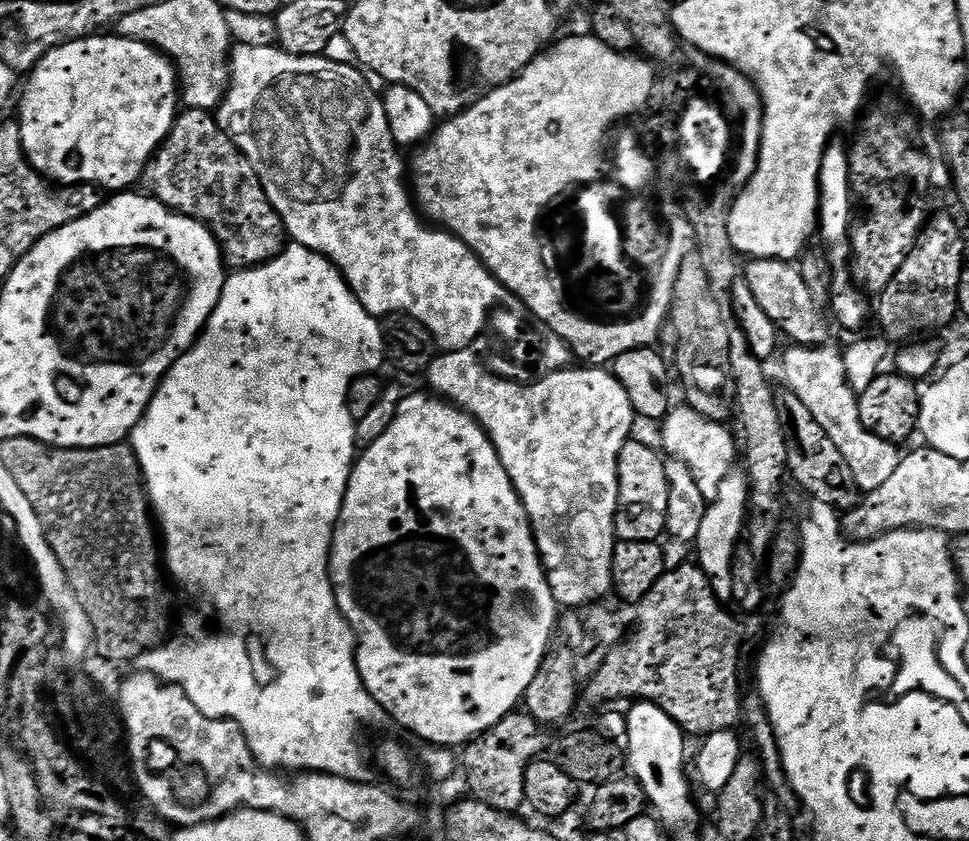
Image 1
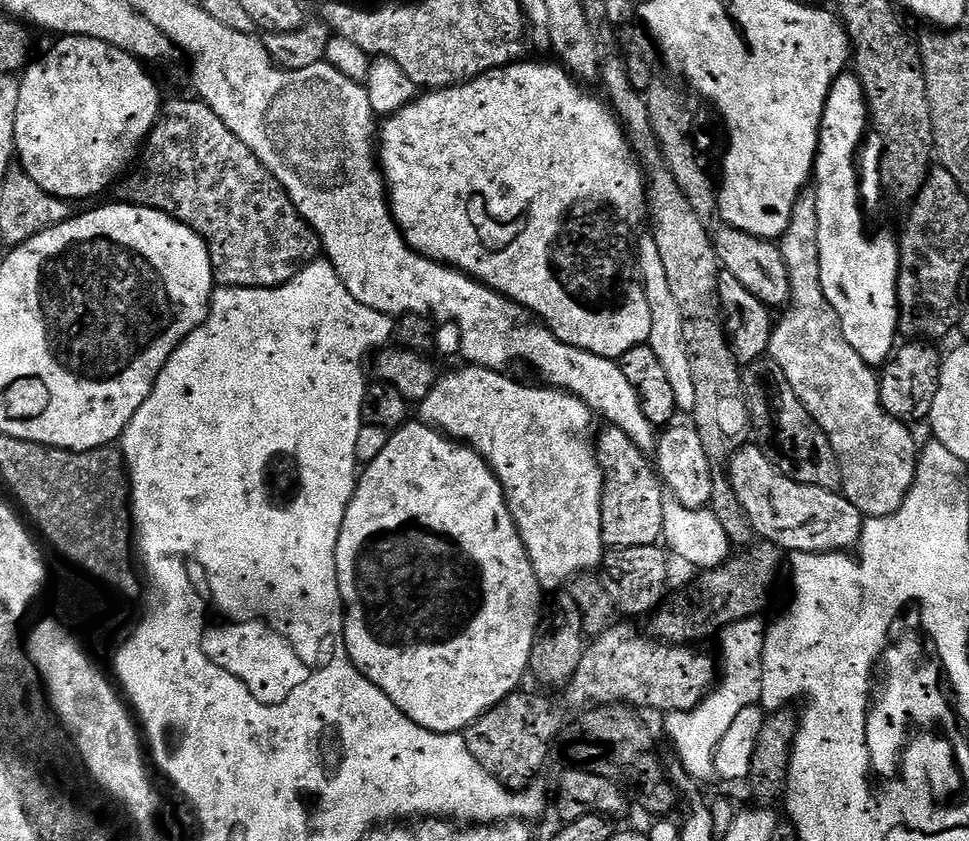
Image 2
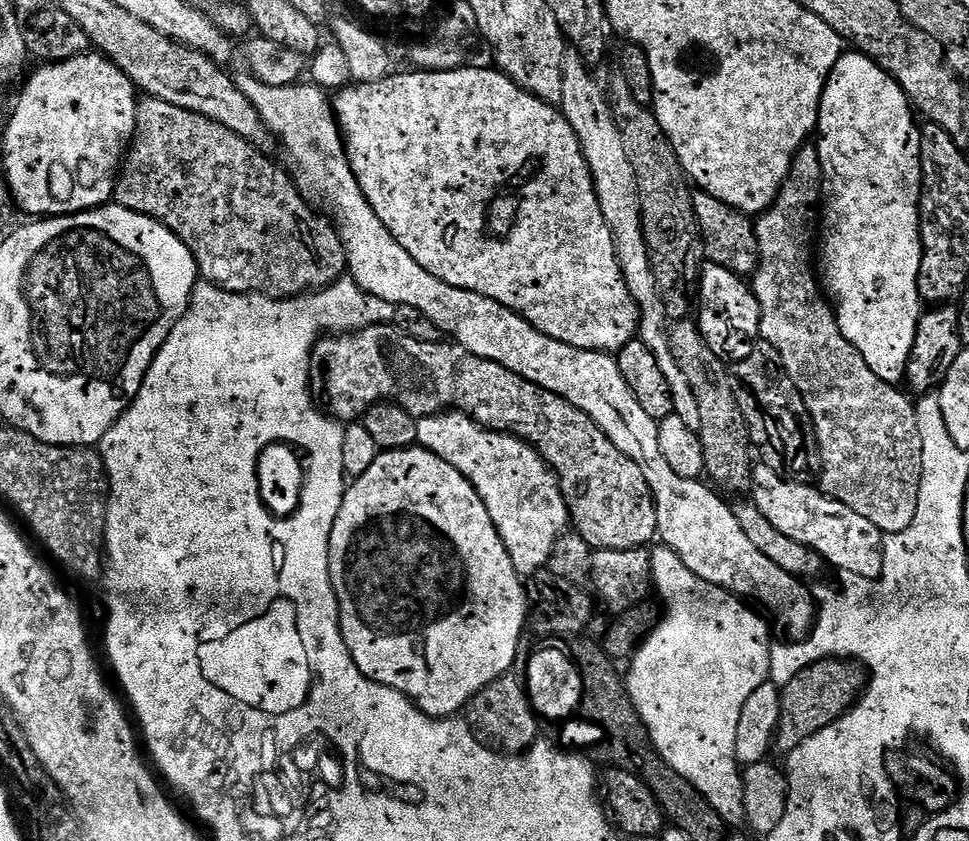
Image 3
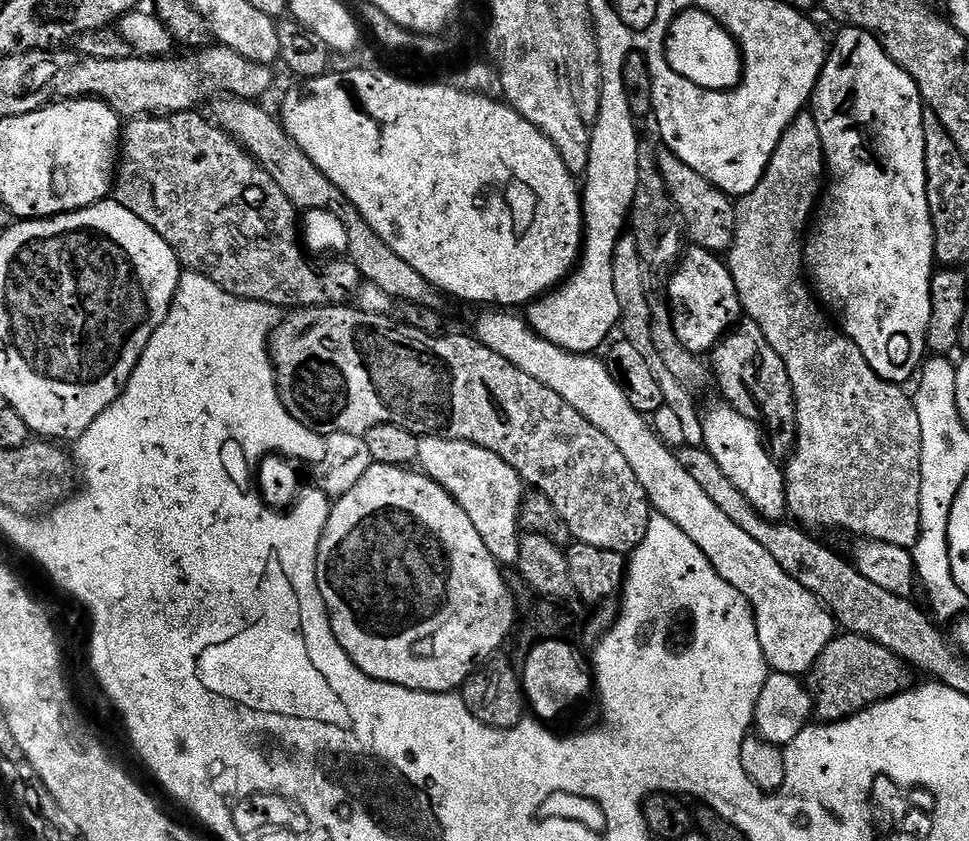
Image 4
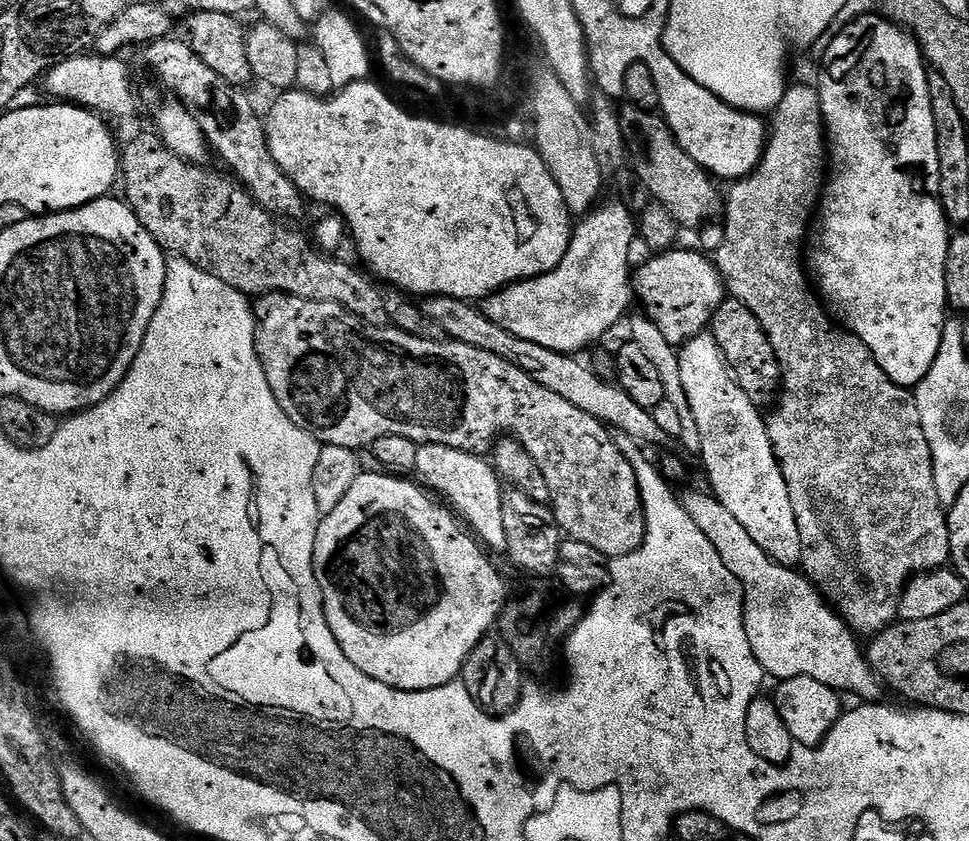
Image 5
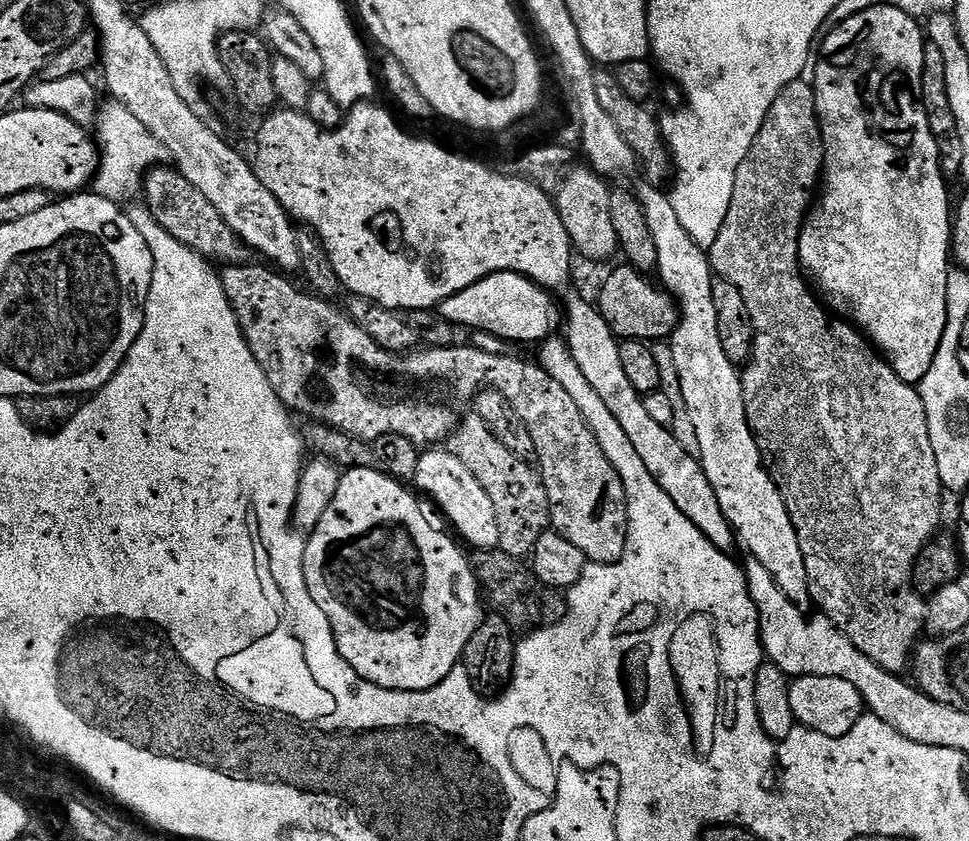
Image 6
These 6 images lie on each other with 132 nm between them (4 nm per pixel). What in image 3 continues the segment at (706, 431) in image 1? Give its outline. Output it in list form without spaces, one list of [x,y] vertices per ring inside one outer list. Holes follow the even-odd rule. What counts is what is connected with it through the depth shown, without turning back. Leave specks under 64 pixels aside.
[[[760,462],[752,470],[752,503],[762,510],[762,518],[770,521],[774,530],[794,538],[802,546],[814,550],[825,565],[841,568],[849,577],[861,580],[880,579],[880,566],[883,563],[883,533],[874,522],[854,514],[850,506],[824,495],[819,487],[812,488],[808,482],[778,475],[770,466]]]

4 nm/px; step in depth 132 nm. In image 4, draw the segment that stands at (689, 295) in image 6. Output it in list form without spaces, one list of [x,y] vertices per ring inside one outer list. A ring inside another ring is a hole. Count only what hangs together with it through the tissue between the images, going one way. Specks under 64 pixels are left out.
[[[719,402],[709,412],[703,413],[704,443],[710,454],[714,454],[714,462],[722,469],[722,474],[746,494],[750,506],[758,510],[764,519],[780,522],[788,512],[788,499],[784,493],[785,469],[772,459],[768,446],[764,442],[760,426],[750,422],[738,410],[734,410],[727,402]]]

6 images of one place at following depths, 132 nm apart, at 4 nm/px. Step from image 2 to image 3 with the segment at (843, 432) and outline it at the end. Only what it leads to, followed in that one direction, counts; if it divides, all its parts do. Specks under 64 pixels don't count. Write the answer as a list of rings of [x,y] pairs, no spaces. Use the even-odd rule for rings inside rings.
[[[805,143],[796,153],[792,169],[780,185],[775,202],[755,217],[760,261],[750,277],[750,287],[760,307],[760,335],[763,343],[778,350],[785,370],[806,402],[806,410],[816,431],[820,491],[850,506],[854,514],[862,514],[862,518],[874,522],[880,533],[901,532],[914,522],[922,482],[922,438],[918,438],[916,406],[900,393],[897,385],[882,382],[882,378],[866,366],[866,358],[862,358],[862,354],[858,354],[855,346],[842,334],[835,311],[818,283],[812,223],[818,220],[823,184],[824,171],[815,143]]]

